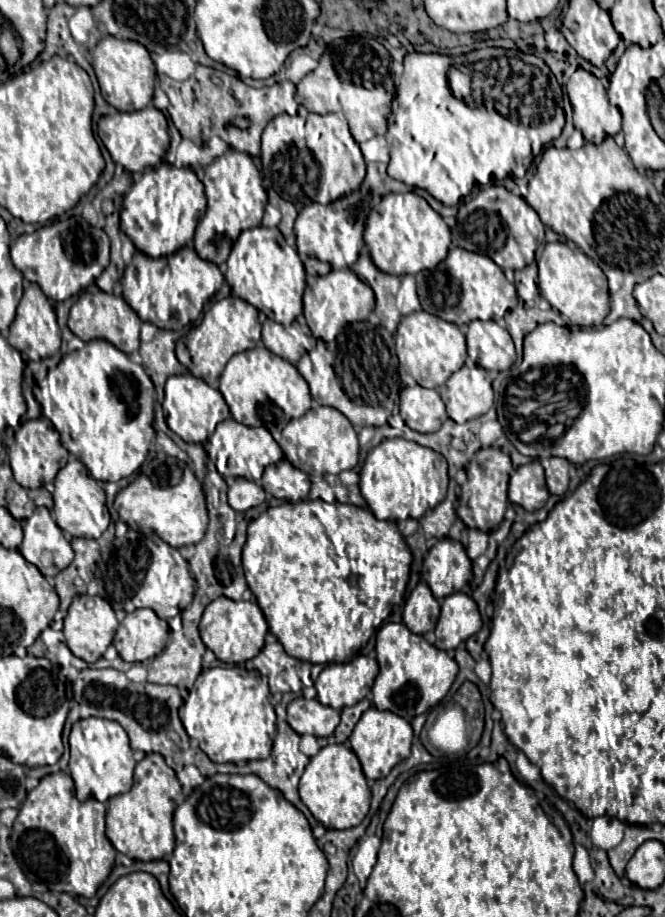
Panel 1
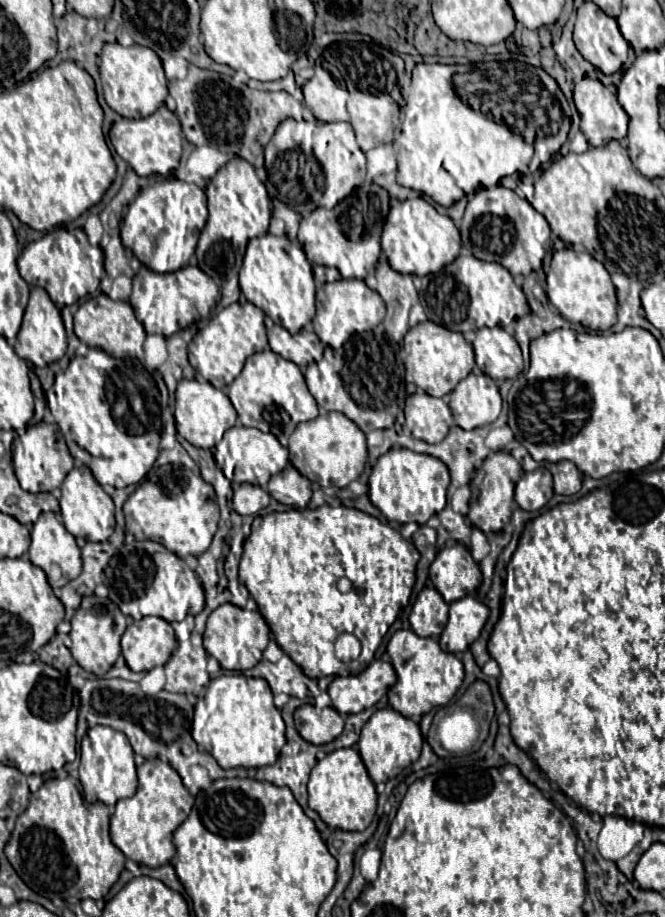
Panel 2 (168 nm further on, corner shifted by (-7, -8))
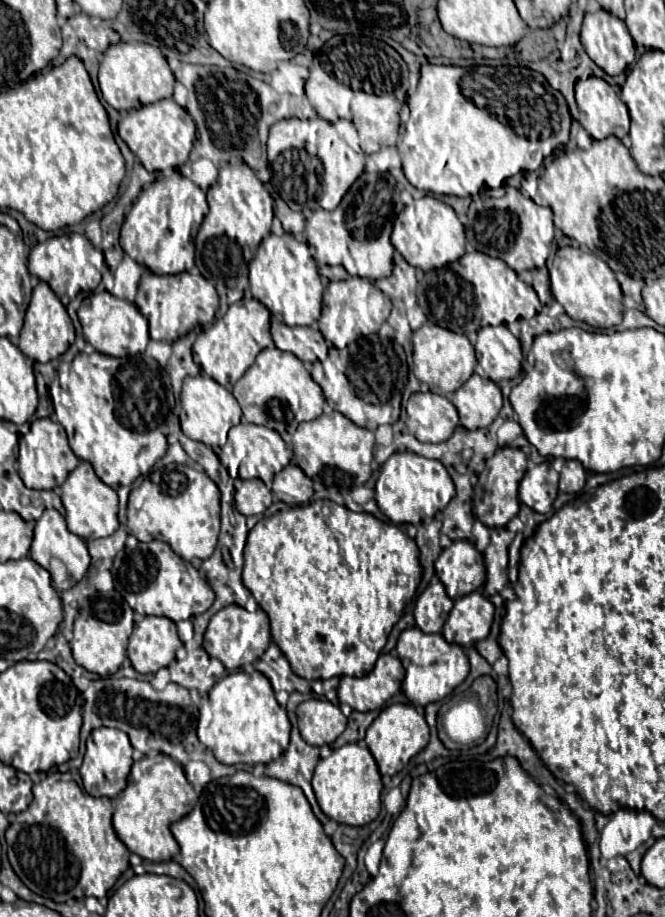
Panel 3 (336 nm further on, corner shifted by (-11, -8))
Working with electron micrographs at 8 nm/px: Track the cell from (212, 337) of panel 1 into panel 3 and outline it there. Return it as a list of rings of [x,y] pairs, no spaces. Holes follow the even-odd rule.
[[[241,299],[229,307],[229,311],[215,321],[207,331],[203,331],[195,345],[193,355],[195,361],[201,365],[201,369],[213,377],[219,385],[229,387],[239,381],[239,377],[247,371],[249,365],[253,365],[259,351],[273,345],[271,333],[269,333],[269,311],[265,305],[261,305],[257,299]]]

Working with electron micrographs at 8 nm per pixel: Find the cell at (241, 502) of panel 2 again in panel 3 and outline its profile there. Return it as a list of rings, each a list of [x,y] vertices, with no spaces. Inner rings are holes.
[[[247,479],[237,481],[235,493],[235,507],[243,515],[259,515],[271,505],[271,491],[265,487],[261,479]]]

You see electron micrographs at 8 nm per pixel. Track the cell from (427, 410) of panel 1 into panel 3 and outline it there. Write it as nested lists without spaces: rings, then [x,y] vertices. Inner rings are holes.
[[[427,389],[417,391],[407,401],[407,429],[423,443],[447,441],[459,425],[455,405]]]

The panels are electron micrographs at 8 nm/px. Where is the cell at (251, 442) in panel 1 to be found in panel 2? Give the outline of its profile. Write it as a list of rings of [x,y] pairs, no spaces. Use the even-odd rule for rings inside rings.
[[[235,425],[227,433],[224,433],[222,440],[215,446],[214,459],[225,477],[231,482],[248,482],[265,489],[269,477],[277,475],[289,463],[289,451],[271,433]]]

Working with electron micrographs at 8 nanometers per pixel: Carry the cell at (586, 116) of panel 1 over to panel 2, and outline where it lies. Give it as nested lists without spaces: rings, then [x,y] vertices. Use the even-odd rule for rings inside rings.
[[[585,77],[583,81],[579,81],[573,89],[573,99],[575,99],[575,107],[579,111],[581,117],[581,131],[587,137],[589,145],[593,147],[601,147],[607,145],[613,139],[623,139],[627,135],[627,123],[629,117],[623,111],[623,107],[617,101],[617,95],[613,93],[611,87],[605,87],[601,81],[597,79],[589,79]]]

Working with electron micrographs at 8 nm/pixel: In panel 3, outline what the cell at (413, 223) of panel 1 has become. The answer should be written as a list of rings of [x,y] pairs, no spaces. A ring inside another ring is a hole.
[[[425,195],[399,213],[393,225],[391,243],[409,265],[419,267],[423,271],[431,271],[457,261],[465,253],[465,231],[455,211],[447,203]]]

